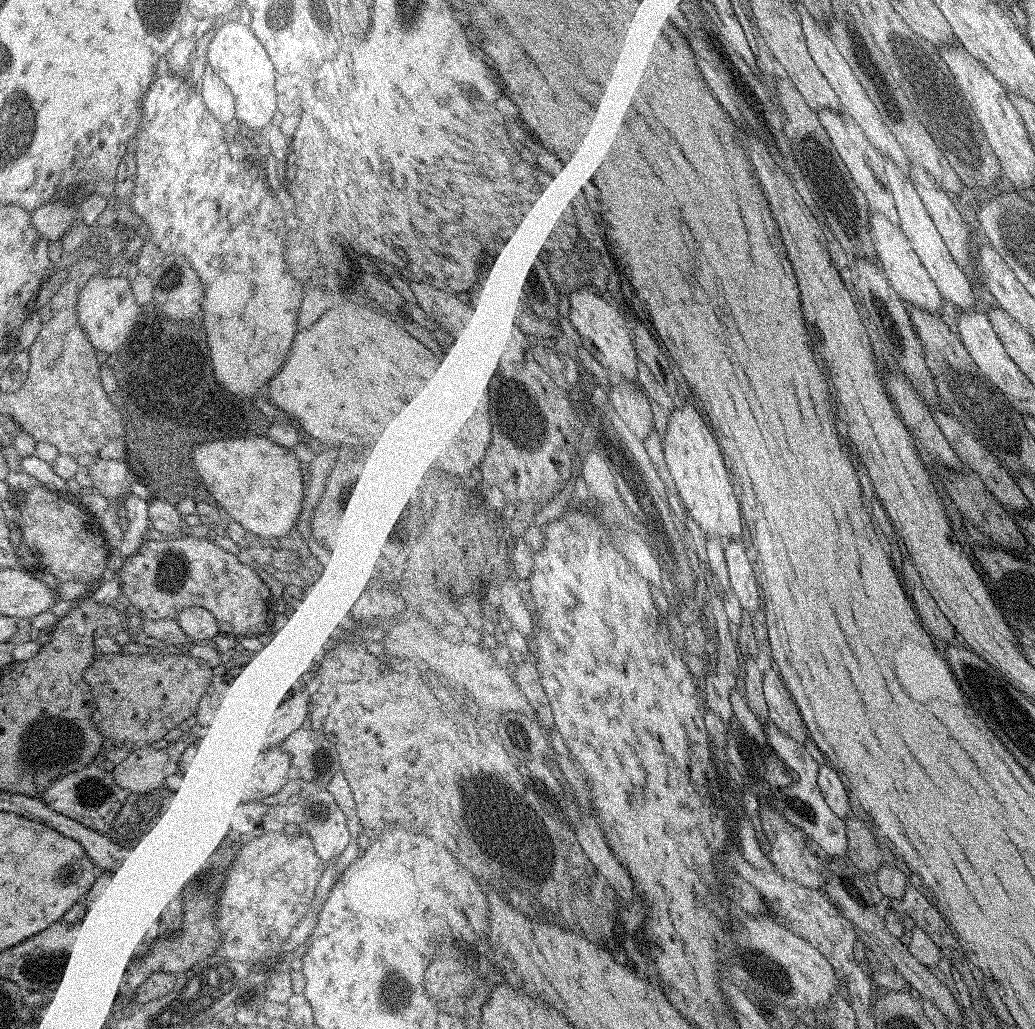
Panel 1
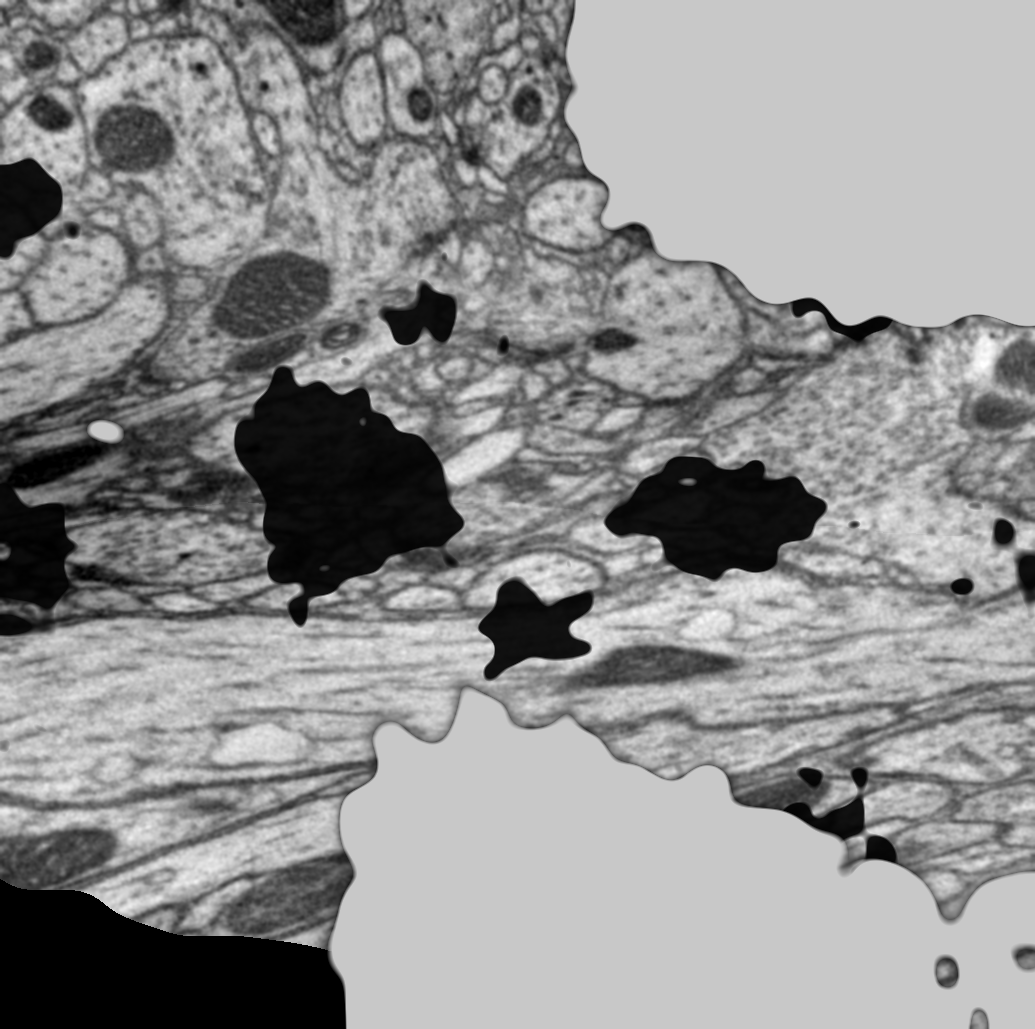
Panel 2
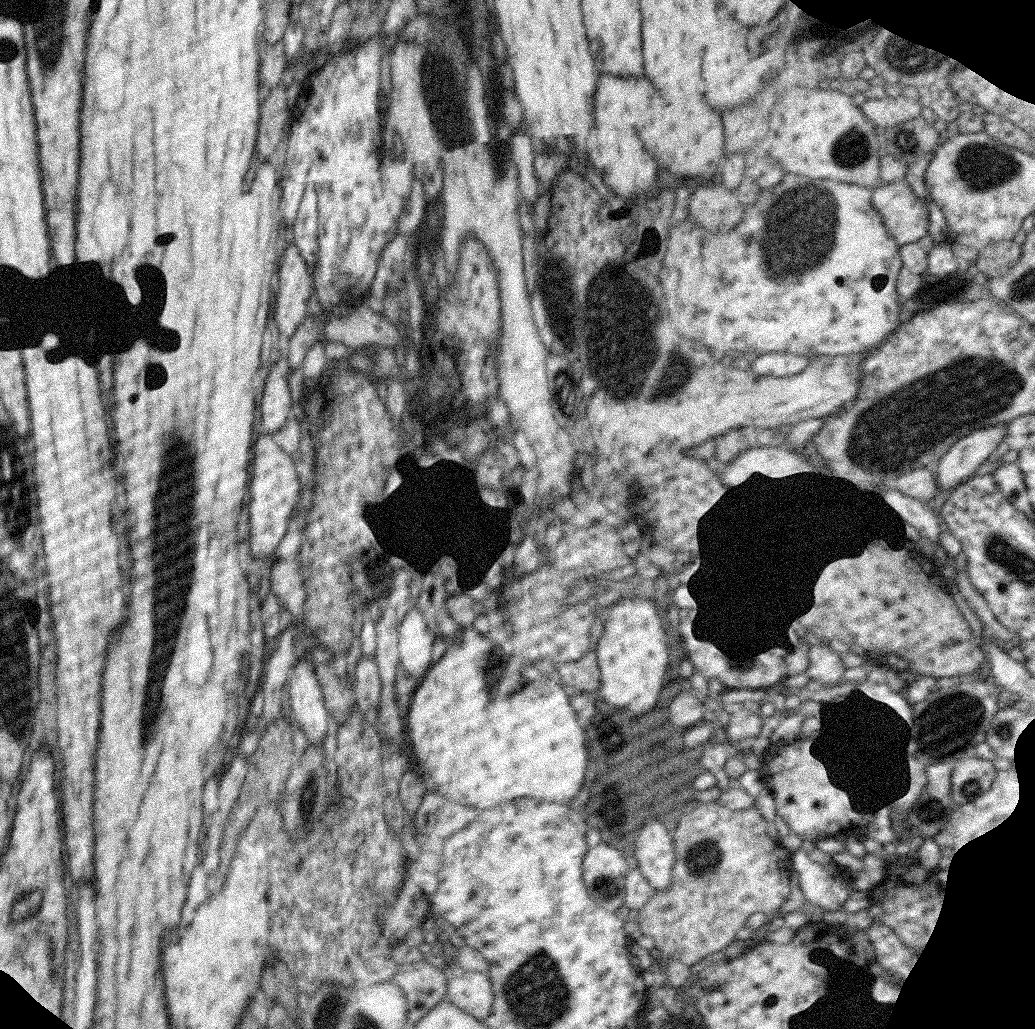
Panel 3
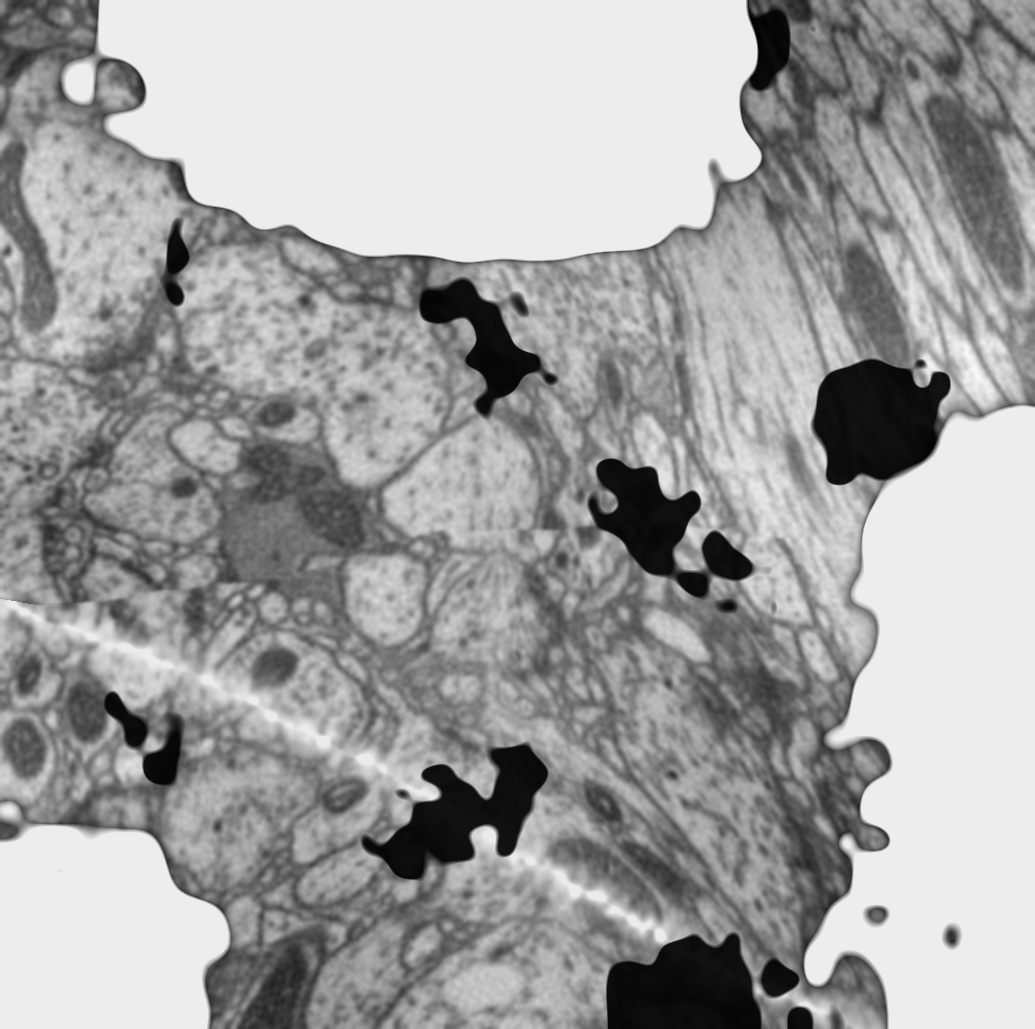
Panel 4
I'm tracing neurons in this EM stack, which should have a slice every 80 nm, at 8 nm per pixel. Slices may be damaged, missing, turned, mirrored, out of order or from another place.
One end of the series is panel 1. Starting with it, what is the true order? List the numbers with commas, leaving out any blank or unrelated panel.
1, 4, 2, 3

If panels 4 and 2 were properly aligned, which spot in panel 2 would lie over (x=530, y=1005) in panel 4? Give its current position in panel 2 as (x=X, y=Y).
(x=192, y=193)

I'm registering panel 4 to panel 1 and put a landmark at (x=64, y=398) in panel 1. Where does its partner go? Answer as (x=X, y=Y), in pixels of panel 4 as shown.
(x=156, y=499)

